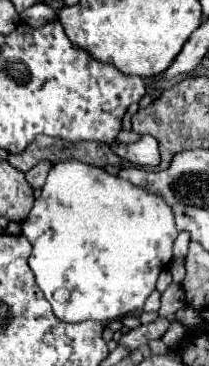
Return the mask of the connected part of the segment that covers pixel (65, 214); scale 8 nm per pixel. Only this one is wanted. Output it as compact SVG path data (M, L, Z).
M67 160L67 162L59 162L51 168L47 182L41 190L41 196L35 200L33 210L29 212L27 220L21 224L23 226L23 236L31 242L33 252L29 256L29 268L33 270L35 278L37 278L37 286L41 288L41 292L45 294L47 302L53 306L53 312L59 320L63 322L85 322L85 320L95 320L101 324L119 320L123 316L127 316L129 312L141 312L145 306L145 300L149 298L149 294L155 290L155 282L159 278L159 274L165 270L165 266L171 262L173 258L173 242L177 238L177 228L175 228L175 218L173 218L173 210L169 210L169 204L161 198L161 194L153 194L149 190L141 190L139 186L133 186L131 182L109 174L105 168L101 166L91 166L79 160Z

